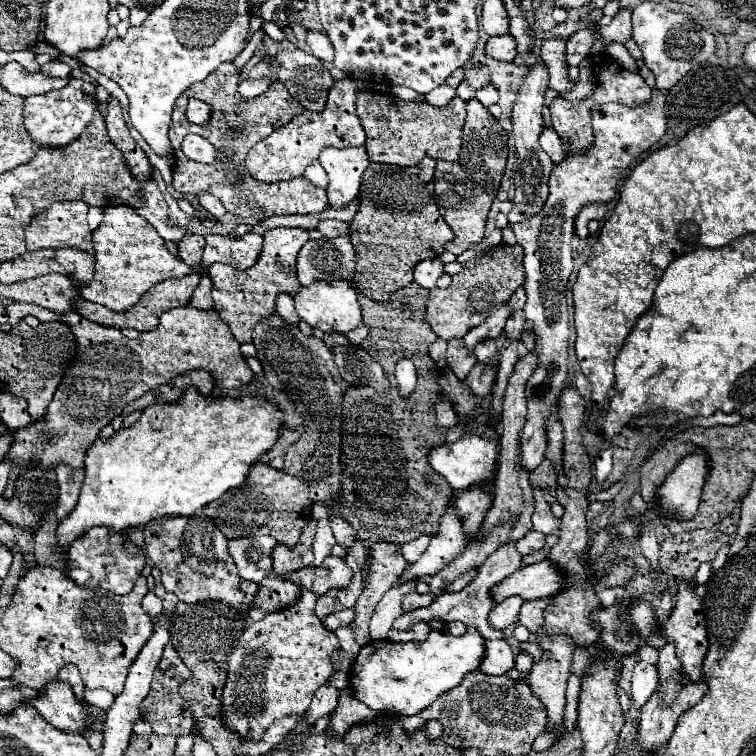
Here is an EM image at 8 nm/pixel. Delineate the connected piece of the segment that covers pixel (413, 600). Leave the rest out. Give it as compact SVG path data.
M413 591L413 593L403 597L403 611L413 611L413 609L419 609L419 607L427 607L433 601L435 601L435 597L431 597L431 593L421 595L421 593Z

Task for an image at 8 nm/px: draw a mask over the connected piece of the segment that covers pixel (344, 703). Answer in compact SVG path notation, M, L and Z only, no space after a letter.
M343 695L341 697L341 705L333 711L329 727L327 727L327 735L337 735L337 739L343 739L345 731L361 721L371 721L375 719L379 713L373 709L367 709L367 705L359 703L357 699L353 699L351 695Z

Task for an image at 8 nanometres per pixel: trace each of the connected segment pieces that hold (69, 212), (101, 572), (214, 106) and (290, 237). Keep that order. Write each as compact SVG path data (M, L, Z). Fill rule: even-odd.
M63 201L55 203L49 209L37 213L31 219L31 225L25 229L27 249L59 249L59 247L77 247L93 255L91 229L87 227L87 205L83 201Z
M93 527L67 547L67 575L75 581L75 585L83 589L101 587L117 595L127 595L137 577L141 575L143 567L145 567L143 551L135 547L131 541L121 545L119 531L107 527Z
M229 63L227 67L221 67L215 73L211 73L211 77L207 77L199 85L191 85L191 89L185 91L189 97L201 99L211 107L213 119L205 127L191 125L187 121L185 116L188 105L187 96L182 95L176 100L172 113L172 123L168 131L169 141L171 141L176 155L173 165L173 189L177 193L193 193L193 195L213 193L215 197L219 197L223 201L227 211L231 211L233 215L243 215L243 219L255 217L255 219L263 221L263 219L273 217L273 215L325 211L329 207L325 189L313 185L305 177L283 181L283 183L259 183L247 173L245 157L247 157L247 151L255 145L255 141L261 141L263 137L271 135L277 127L287 125L287 121L291 121L299 113L303 113L303 107L299 105L299 101L295 101L287 93L287 87L279 81L275 81L263 95L259 95L255 99L239 101L237 79L239 79L239 73L235 73L233 63ZM215 111L219 111L219 117ZM187 133L197 133L197 135L205 137L215 147L217 157L215 157L213 165L191 161L184 155L180 150L181 141Z
M279 227L279 229L265 231L263 237L265 237L263 251L259 255L259 261L251 269L239 271L223 263L213 263L209 267L209 275L213 279L215 311L229 325L231 333L235 335L239 343L251 343L253 327L275 309L275 299L279 291L293 293L301 287L301 283L297 281L297 273L295 273L295 259L297 259L299 249L309 239L307 229Z

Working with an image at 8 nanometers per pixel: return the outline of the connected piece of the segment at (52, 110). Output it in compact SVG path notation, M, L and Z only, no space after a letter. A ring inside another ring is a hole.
M71 79L71 83L63 89L57 91L49 91L43 95L35 95L35 97L27 97L23 101L23 119L25 119L25 127L31 133L31 137L43 145L43 147L65 147L69 145L75 137L81 135L81 131L91 123L93 119L93 99L91 95L95 93L95 87L87 81L81 79Z

